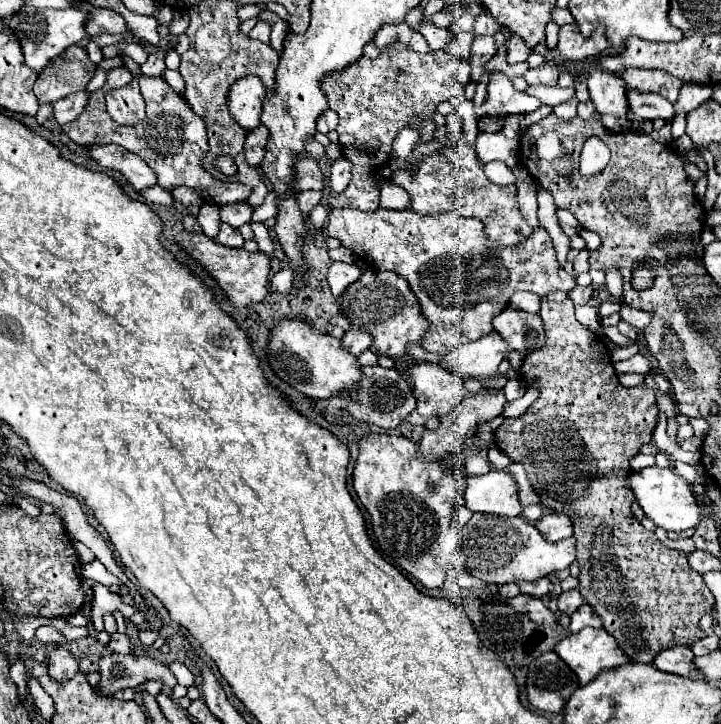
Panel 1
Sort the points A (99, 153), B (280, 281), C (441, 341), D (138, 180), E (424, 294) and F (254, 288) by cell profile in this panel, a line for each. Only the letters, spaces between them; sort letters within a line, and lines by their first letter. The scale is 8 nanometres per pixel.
A D
B
C E
F

